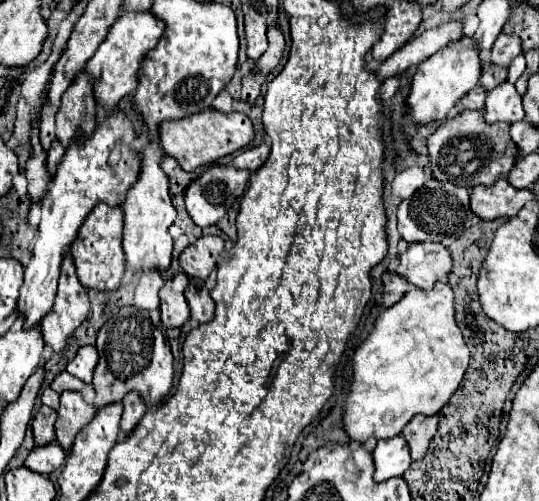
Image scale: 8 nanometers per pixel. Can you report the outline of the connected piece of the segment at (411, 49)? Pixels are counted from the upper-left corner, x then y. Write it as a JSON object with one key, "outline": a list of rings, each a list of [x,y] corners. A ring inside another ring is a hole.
{"outline":[[[458,20],[440,24],[438,28],[426,30],[422,36],[410,40],[408,44],[404,44],[398,52],[394,52],[378,70],[378,78],[386,80],[388,76],[396,76],[406,72],[412,66],[418,66],[420,62],[424,62],[426,58],[430,58],[434,52],[438,52],[440,48],[444,48],[448,42],[456,40],[462,36],[462,24]]]}

